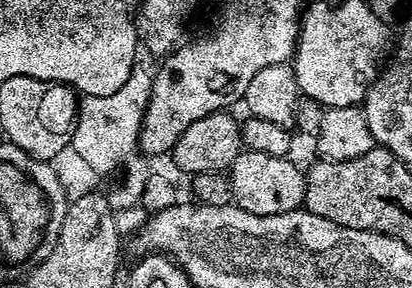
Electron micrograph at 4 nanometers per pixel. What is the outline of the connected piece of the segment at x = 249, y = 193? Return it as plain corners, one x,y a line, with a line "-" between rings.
246,149
240,150
239,156
231,163
229,178
231,180
231,197
234,206
258,215
272,215
297,211
304,206
305,185
304,172
287,157
273,157
269,153
257,153

